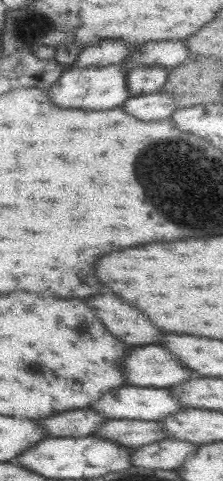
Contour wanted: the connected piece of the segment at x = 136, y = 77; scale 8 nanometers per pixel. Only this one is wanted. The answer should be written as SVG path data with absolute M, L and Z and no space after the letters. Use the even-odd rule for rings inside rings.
M135 67L126 71L126 88L129 96L154 94L165 83L167 69L163 67Z

